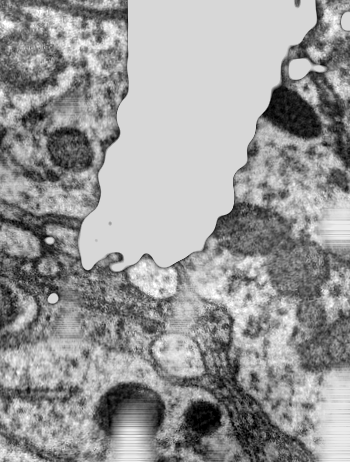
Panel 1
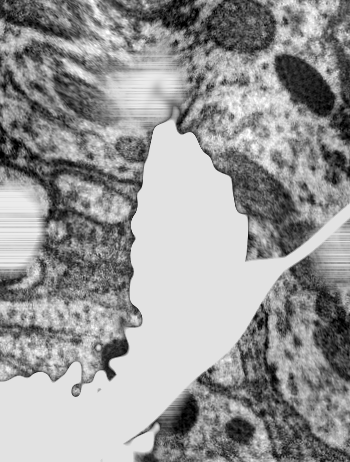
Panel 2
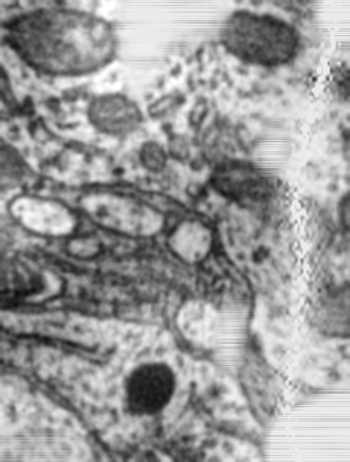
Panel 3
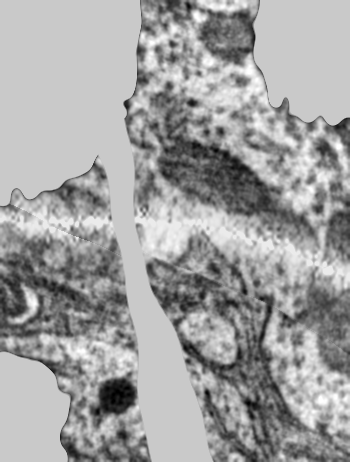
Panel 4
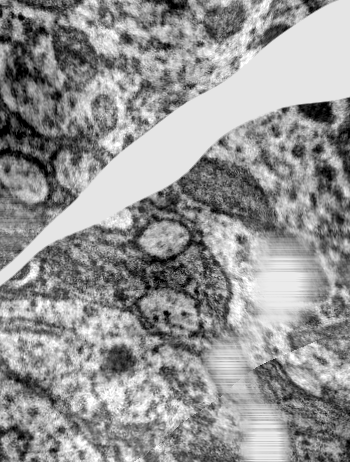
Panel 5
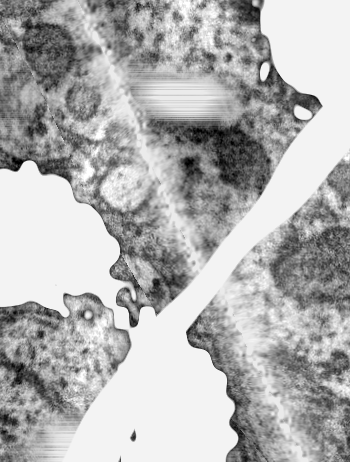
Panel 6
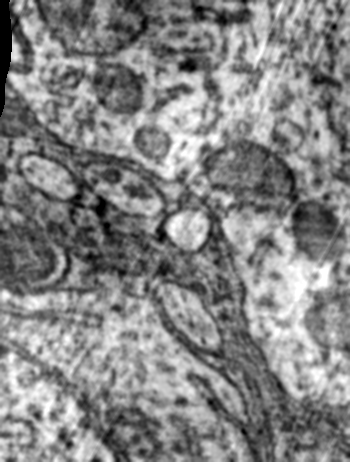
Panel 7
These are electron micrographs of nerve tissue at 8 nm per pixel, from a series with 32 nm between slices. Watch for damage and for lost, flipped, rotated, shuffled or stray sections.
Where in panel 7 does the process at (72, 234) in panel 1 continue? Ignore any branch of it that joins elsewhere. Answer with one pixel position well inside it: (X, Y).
(119, 187)

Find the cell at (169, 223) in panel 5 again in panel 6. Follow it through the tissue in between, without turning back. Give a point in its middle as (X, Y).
(123, 188)

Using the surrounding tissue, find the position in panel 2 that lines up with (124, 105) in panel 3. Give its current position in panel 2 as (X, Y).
(97, 96)

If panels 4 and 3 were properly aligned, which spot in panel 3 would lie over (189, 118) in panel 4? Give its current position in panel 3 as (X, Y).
(225, 129)

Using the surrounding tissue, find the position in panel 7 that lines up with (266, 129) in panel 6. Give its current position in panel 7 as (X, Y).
(349, 212)

